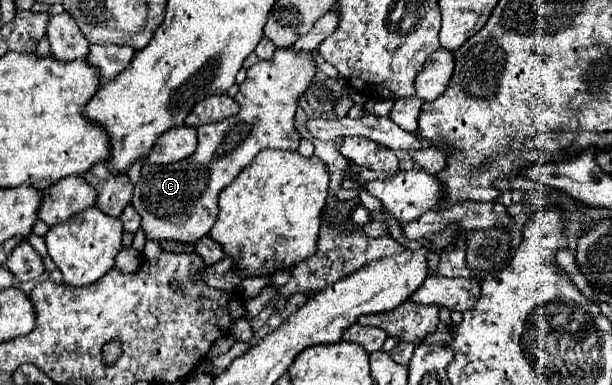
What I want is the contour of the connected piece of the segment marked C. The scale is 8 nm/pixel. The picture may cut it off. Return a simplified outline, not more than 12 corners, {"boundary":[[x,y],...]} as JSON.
{"boundary":[[277,49],[197,127],[193,155],[145,163],[131,203],[147,239],[197,243],[261,149],[295,151],[315,63]]}

